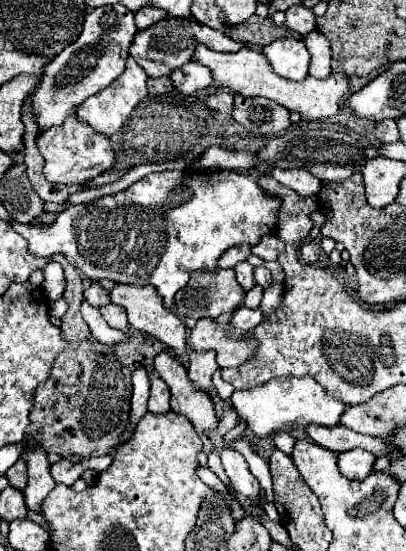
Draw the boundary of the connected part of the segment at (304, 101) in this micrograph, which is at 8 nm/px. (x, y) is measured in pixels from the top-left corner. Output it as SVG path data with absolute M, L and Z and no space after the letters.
M200 45L200 47L196 47L192 61L204 63L212 71L214 83L220 87L228 87L230 93L234 93L234 95L266 97L266 99L280 103L288 111L296 111L296 113L300 113L308 119L316 119L316 121L326 121L328 117L334 117L340 109L342 97L348 93L348 77L338 75L338 73L332 73L328 79L322 79L322 81L316 77L310 77L310 75L298 83L282 79L280 75L272 73L264 55L252 47L244 47L236 53L218 53L218 51L212 51L212 49Z

